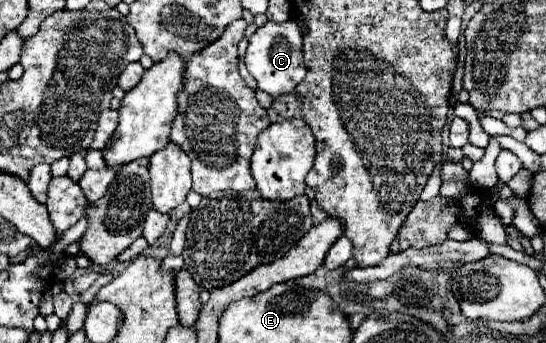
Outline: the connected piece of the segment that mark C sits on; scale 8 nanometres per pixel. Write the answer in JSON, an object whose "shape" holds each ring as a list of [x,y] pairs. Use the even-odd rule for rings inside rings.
{"shape":[[[285,21],[285,23],[265,23],[251,35],[247,55],[245,55],[245,65],[249,73],[257,79],[257,85],[261,91],[279,97],[283,93],[289,93],[295,89],[297,83],[305,79],[305,65],[303,65],[303,37],[301,29],[295,21]]]}

